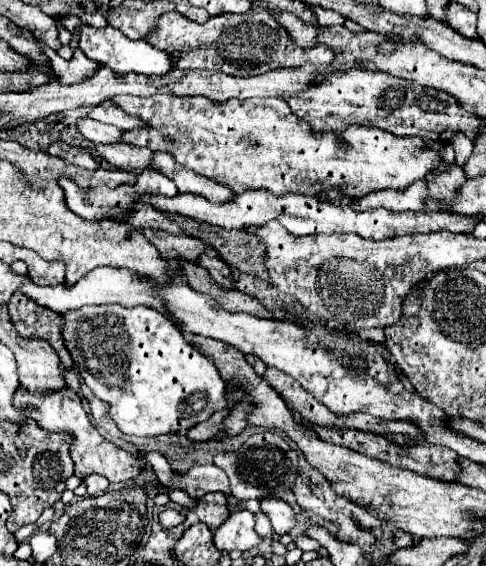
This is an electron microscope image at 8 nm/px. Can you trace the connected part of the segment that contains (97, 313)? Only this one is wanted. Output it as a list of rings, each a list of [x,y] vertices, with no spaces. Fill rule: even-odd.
[[[87,305],[75,311],[61,313],[63,317],[63,343],[79,369],[81,379],[91,387],[91,391],[109,405],[109,415],[125,435],[151,437],[165,433],[187,435],[191,427],[207,421],[215,411],[227,407],[225,385],[219,371],[199,349],[185,341],[185,337],[155,309],[121,307],[121,305]]]

